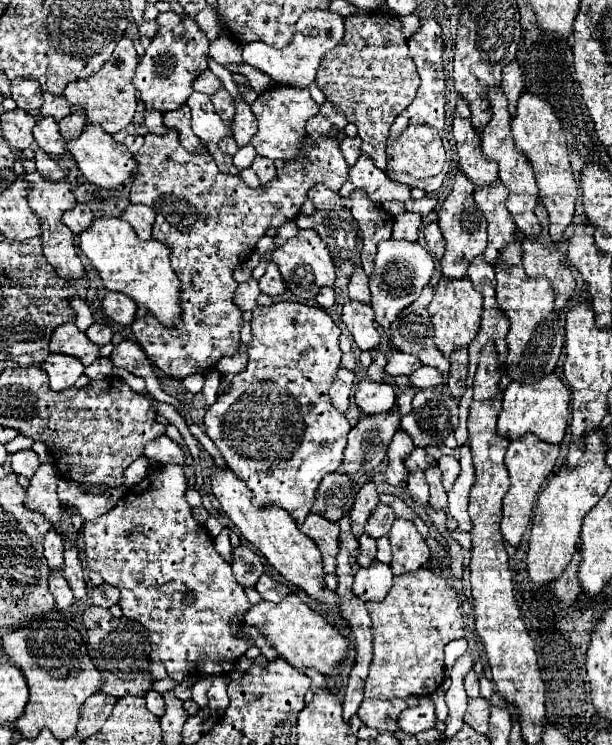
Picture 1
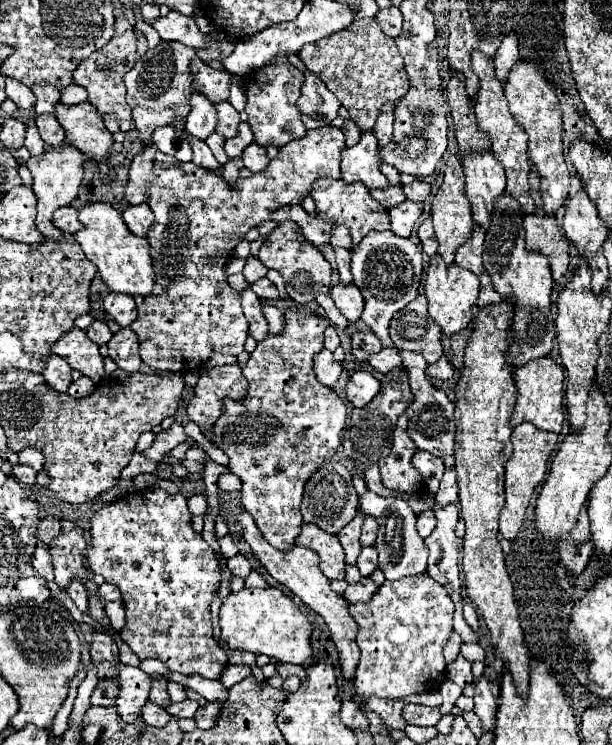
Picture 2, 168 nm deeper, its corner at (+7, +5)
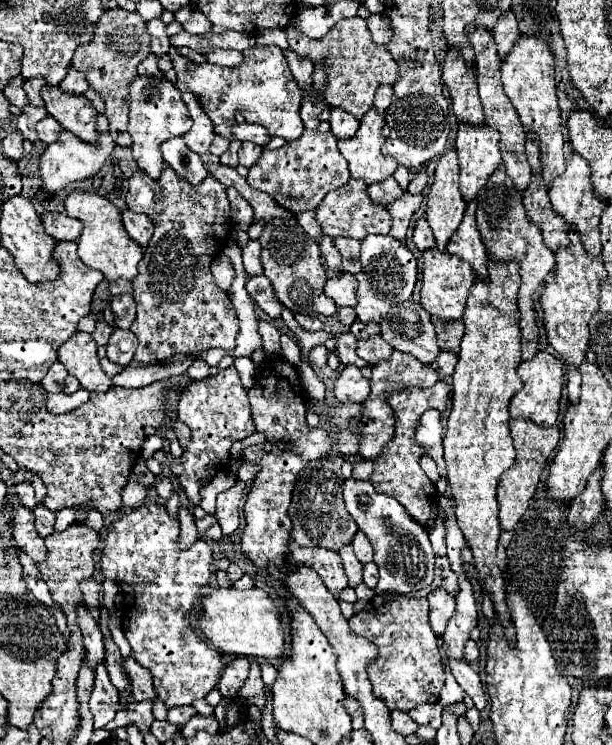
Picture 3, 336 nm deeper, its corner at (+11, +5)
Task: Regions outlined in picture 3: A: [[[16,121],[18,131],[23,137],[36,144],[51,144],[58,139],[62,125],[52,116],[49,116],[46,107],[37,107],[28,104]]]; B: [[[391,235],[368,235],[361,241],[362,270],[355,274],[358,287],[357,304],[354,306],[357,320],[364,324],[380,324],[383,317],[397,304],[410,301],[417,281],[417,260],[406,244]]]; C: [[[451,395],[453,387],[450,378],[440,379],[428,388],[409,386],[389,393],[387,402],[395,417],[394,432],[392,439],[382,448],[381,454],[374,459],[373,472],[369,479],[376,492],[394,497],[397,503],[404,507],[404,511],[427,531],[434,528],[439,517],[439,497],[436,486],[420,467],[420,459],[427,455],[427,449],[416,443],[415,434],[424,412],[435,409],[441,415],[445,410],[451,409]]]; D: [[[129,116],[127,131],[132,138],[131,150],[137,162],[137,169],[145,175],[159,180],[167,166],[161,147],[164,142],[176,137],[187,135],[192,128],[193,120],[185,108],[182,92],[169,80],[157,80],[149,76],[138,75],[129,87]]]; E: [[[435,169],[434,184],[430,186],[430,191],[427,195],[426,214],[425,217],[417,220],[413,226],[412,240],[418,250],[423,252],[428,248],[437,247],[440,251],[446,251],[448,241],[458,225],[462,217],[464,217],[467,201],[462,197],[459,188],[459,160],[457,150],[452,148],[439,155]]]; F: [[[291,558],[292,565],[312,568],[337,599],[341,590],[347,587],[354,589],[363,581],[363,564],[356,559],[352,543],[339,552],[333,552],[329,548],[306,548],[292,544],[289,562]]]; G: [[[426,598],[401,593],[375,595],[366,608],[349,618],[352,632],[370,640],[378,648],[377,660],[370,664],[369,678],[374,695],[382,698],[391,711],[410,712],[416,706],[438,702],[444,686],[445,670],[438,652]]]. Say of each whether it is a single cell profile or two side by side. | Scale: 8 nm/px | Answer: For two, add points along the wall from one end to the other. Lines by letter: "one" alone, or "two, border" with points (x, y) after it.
A: two, border (48, 116), (46, 115), (36, 125), (38, 143)
B: one
C: one
D: one
E: two, border (425, 216), (425, 220), (433, 233), (436, 246)
F: two, border (337, 552), (343, 569), (348, 586)
G: one

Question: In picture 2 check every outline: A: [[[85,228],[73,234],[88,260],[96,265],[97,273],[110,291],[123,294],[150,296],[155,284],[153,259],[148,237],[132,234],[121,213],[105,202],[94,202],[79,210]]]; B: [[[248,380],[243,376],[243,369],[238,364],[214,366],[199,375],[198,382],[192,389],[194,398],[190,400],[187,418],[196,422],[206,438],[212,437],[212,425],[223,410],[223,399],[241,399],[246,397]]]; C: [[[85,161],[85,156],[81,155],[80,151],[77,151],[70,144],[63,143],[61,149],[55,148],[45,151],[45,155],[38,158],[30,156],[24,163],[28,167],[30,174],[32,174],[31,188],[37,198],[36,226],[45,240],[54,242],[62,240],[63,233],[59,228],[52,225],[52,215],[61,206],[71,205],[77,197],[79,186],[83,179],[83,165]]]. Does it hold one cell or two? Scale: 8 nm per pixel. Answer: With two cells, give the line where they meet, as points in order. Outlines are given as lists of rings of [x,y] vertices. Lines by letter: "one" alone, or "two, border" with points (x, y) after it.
A: one
B: one
C: one

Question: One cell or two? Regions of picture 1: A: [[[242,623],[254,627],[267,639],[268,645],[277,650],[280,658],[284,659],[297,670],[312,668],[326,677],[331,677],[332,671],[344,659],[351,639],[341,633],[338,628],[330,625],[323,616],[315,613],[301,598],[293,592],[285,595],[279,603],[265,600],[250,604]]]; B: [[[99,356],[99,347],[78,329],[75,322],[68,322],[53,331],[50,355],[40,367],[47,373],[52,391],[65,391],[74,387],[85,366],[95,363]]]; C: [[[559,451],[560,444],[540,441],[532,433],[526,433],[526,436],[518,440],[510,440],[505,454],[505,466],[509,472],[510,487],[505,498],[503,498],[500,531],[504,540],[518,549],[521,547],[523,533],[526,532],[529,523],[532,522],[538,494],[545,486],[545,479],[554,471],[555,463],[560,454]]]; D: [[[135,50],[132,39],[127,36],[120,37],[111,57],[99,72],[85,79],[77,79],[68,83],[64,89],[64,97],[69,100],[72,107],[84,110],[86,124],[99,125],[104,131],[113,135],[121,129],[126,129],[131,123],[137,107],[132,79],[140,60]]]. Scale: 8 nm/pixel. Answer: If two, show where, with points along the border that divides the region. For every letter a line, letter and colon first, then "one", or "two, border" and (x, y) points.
A: one
B: two, border (50, 353), (70, 354), (84, 366)
C: one
D: one

